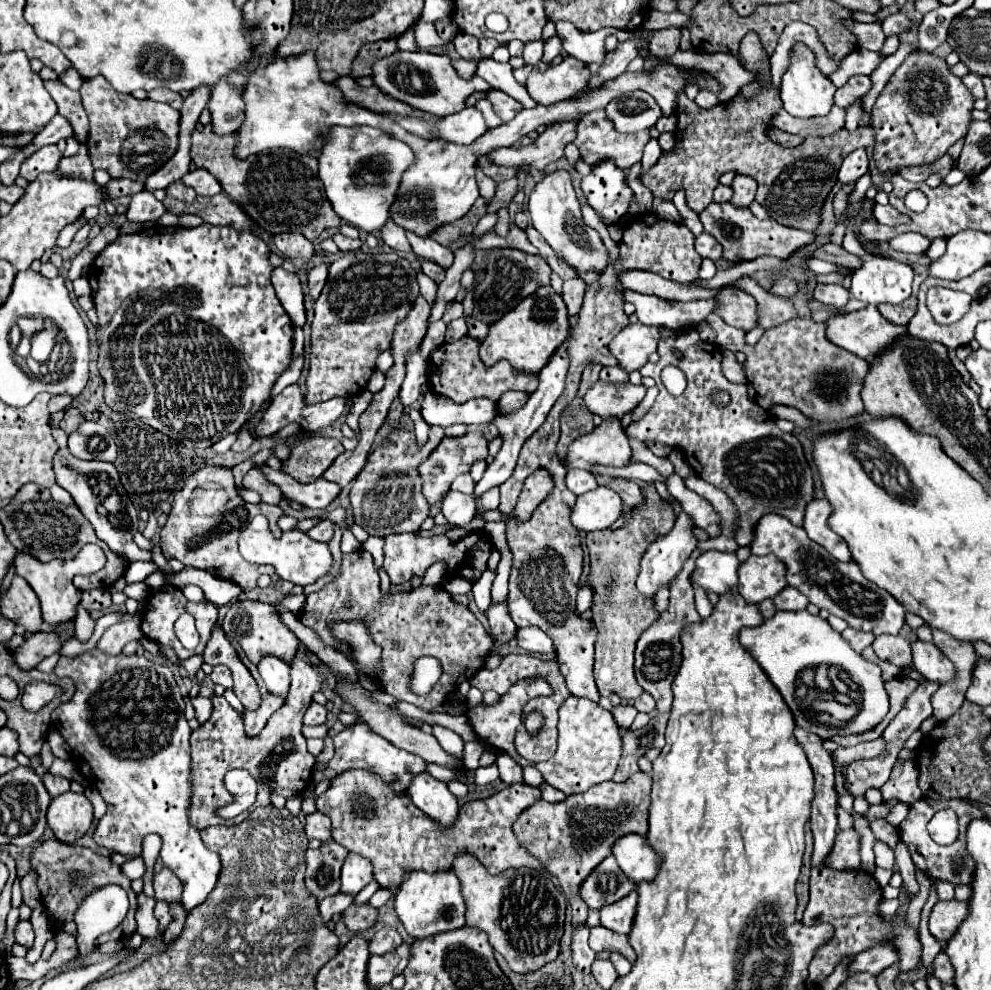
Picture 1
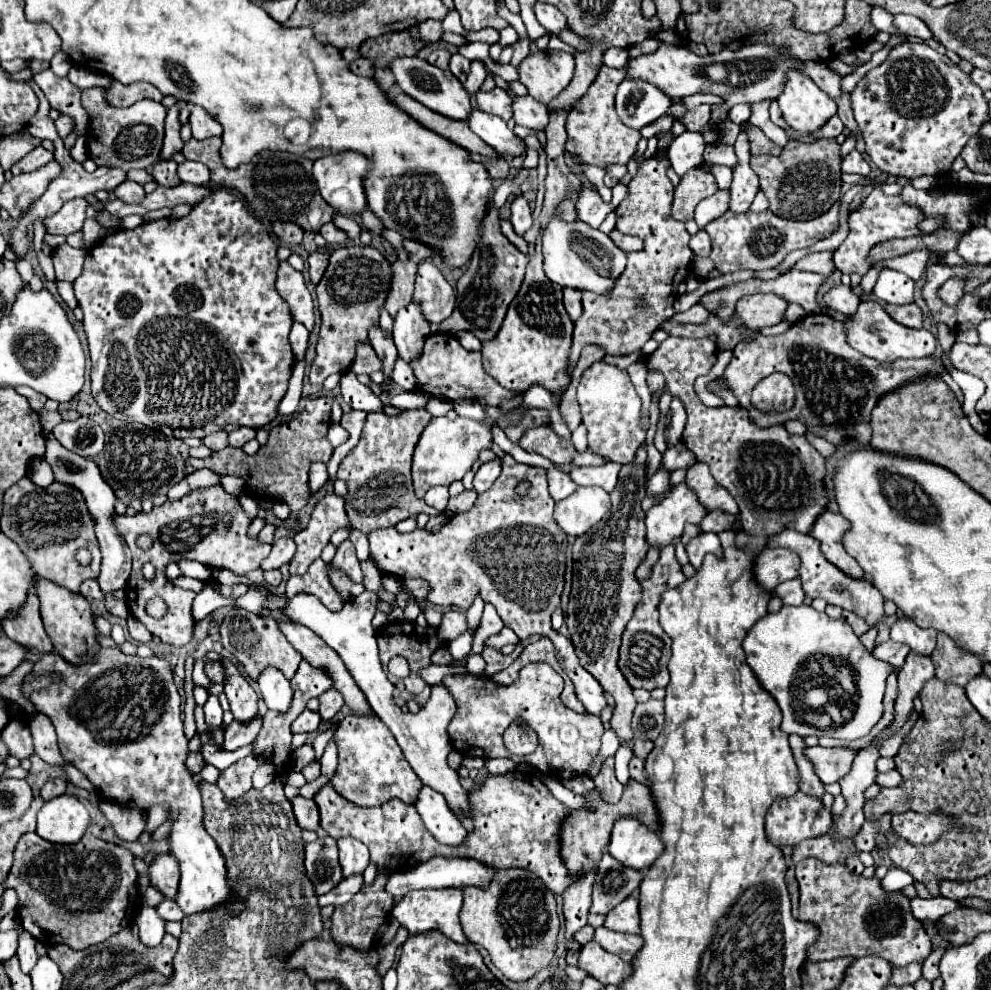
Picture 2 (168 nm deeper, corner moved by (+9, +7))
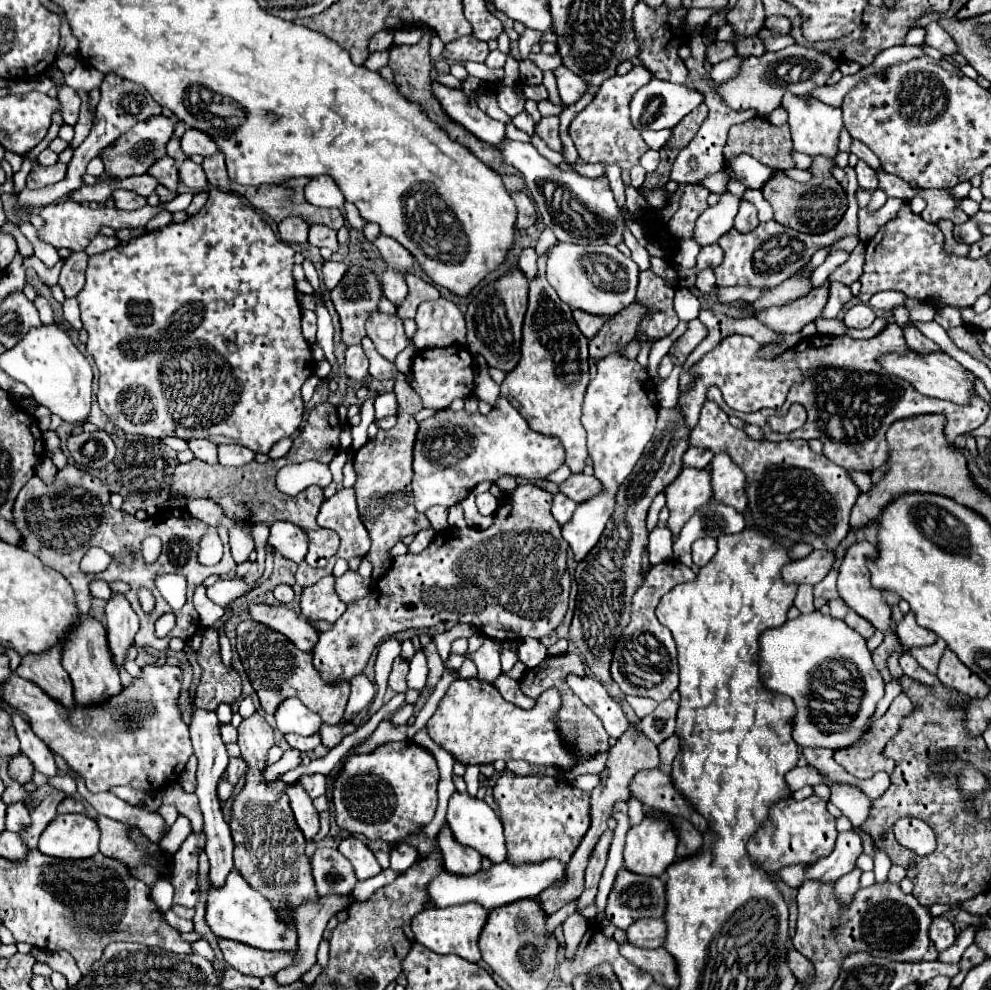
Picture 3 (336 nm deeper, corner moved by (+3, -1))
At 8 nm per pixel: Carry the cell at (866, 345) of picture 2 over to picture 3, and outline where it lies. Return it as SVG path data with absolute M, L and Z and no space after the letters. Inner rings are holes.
M909 349L907 353L885 353L883 357L879 357L879 365L883 365L883 369L887 373L909 381L923 395L943 397L943 399L949 399L959 405L965 405L969 401L969 395L971 395L971 389L975 383L975 375L969 373L965 367L961 367L955 359L951 359L943 351L915 353L913 349Z

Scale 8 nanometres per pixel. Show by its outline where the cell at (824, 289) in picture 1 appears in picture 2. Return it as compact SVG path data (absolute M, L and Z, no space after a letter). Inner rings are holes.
M839 285L839 287L833 287L825 295L825 303L827 303L827 307L831 307L831 309L843 313L843 315L855 315L861 299L857 295L853 295L851 287Z

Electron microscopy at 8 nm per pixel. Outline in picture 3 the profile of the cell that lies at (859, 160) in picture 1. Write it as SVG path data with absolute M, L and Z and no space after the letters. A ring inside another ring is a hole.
M859 161L855 165L855 173L857 173L857 181L859 181L861 189L867 189L867 191L877 189L877 175L871 167L867 167L865 161Z

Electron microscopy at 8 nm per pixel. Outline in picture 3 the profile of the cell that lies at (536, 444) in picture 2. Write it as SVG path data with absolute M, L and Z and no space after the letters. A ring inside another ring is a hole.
M501 397L489 415L469 415L465 411L439 411L435 417L421 421L415 461L413 461L413 495L415 509L427 511L431 505L451 507L463 501L481 481L495 481L509 473L523 479L543 479L563 465L563 445L555 437L543 437L531 431L521 413Z

